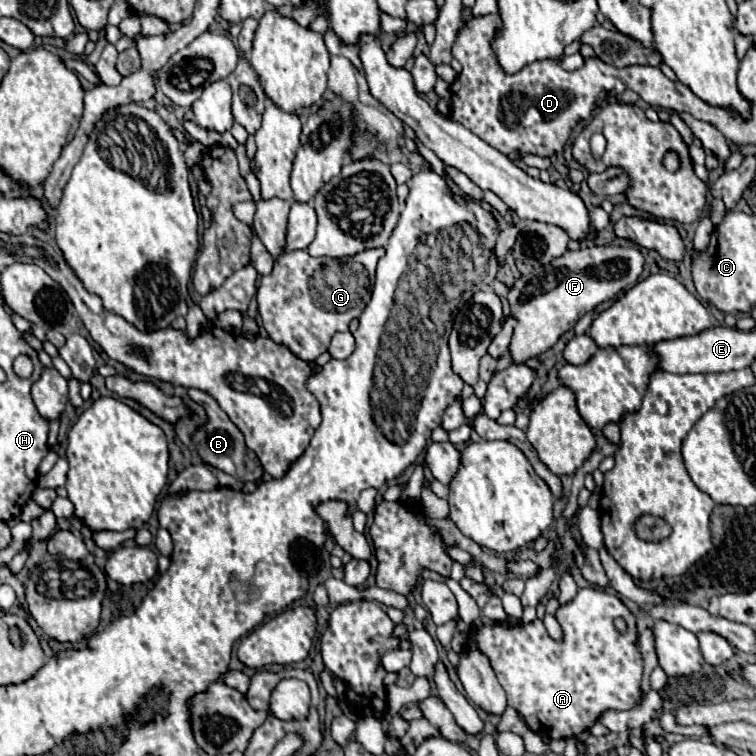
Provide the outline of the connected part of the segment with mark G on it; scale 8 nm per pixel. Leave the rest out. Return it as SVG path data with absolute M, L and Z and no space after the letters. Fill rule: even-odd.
M365 249L357 253L355 257L343 257L343 259L333 259L333 257L315 257L321 259L321 265L313 271L311 275L311 255L307 251L295 251L295 253L281 253L275 261L275 267L269 275L261 277L259 289L257 289L257 303L259 303L259 313L263 317L263 327L269 333L269 337L275 343L281 343L291 349L293 355L297 355L303 361L315 361L321 353L327 351L331 337L337 331L347 331L349 321L353 317L359 317L363 307L371 299L371 289L375 283L375 267L379 257L385 255L385 249Z

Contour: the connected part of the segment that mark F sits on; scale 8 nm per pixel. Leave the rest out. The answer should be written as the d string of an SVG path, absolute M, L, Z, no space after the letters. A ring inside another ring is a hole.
M589 243L577 251L567 251L563 257L553 259L539 273L519 277L509 289L507 301L511 317L517 321L509 351L515 363L525 363L547 349L557 339L575 327L575 323L599 303L615 299L619 291L631 289L645 267L645 255L635 245L595 245Z

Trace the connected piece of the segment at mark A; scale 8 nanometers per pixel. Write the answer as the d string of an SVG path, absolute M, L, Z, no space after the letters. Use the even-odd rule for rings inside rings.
M579 589L573 601L561 605L557 609L557 621L563 629L563 641L557 643L549 639L543 621L533 621L529 625L509 627L503 623L495 623L493 627L479 629L469 635L467 647L481 647L497 673L501 687L507 693L509 705L523 717L529 729L533 729L541 737L549 739L567 739L575 737L581 731L589 729L605 709L621 709L629 711L641 705L641 677L643 677L643 659L637 649L637 631L635 631L635 615L613 595L601 589ZM621 617L627 629L621 633L615 627L615 619Z

